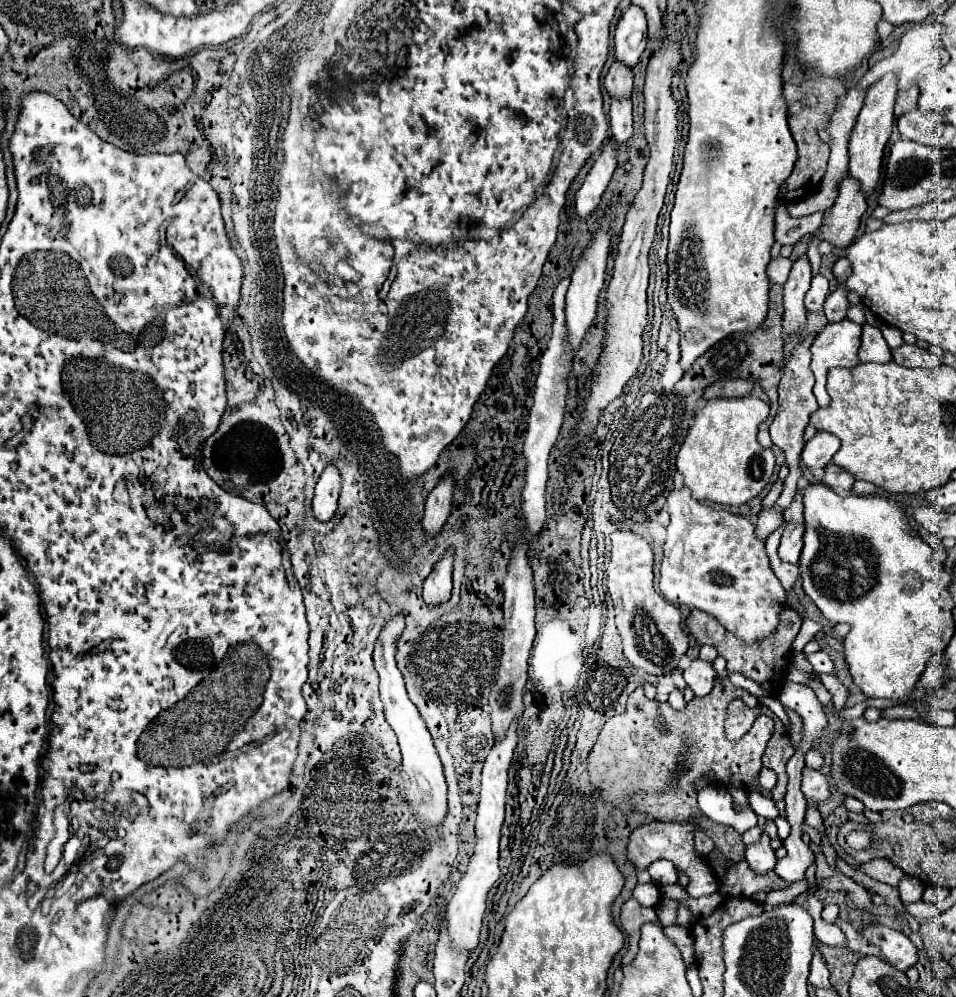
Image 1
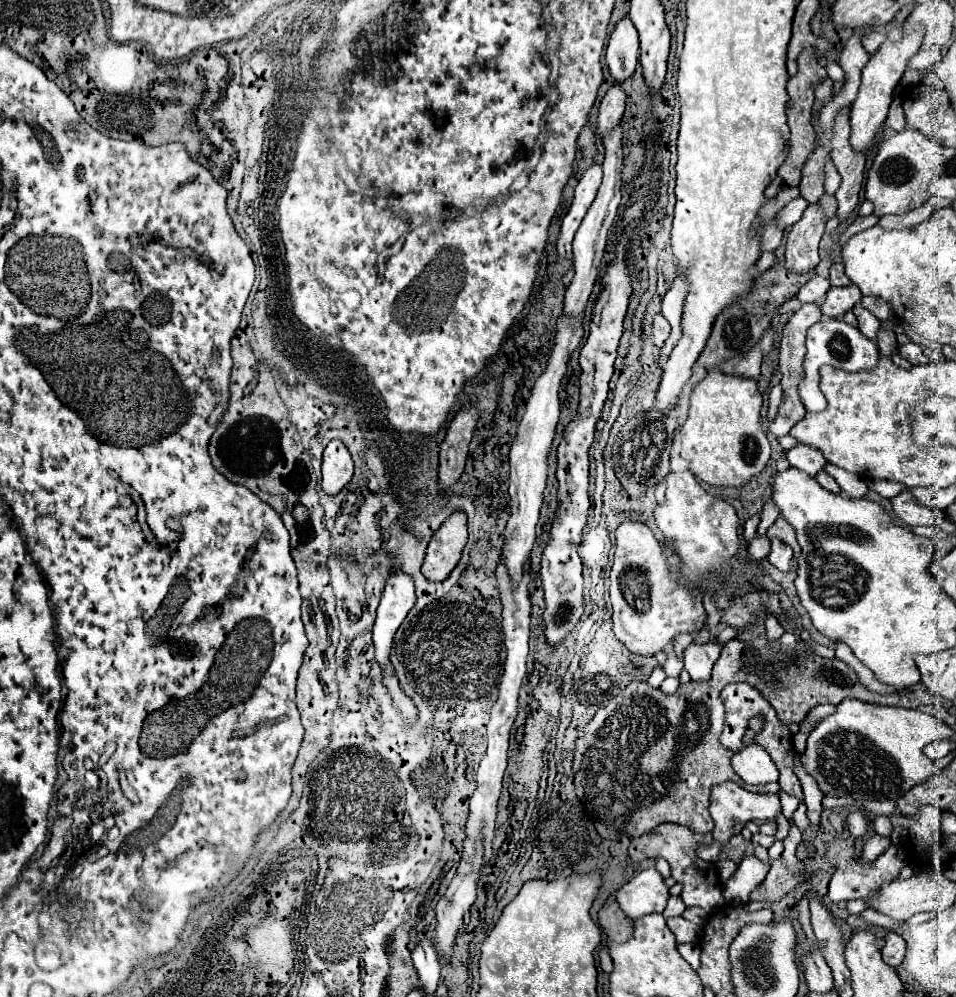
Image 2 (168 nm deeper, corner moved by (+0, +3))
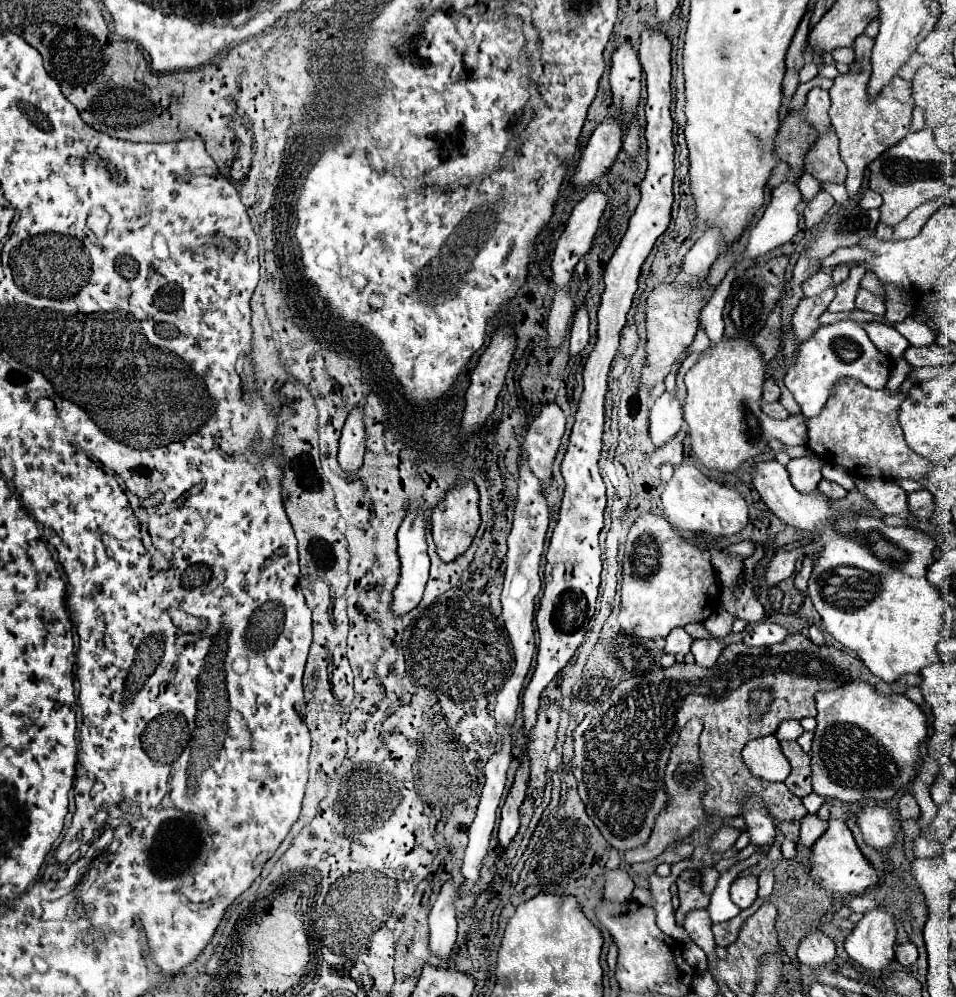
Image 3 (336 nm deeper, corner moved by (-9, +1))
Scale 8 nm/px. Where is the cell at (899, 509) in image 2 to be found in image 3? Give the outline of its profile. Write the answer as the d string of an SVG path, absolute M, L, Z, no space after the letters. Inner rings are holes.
M856 478L856 488L866 494L884 514L908 516L908 498L906 492L896 486L894 480L884 478Z

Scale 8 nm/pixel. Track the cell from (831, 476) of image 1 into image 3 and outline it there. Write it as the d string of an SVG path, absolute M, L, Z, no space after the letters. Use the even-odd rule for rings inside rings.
M822 480L822 482L818 484L818 490L820 490L822 494L826 494L830 500L840 500L840 498L846 496L846 490L844 490L840 484L830 482L830 480Z

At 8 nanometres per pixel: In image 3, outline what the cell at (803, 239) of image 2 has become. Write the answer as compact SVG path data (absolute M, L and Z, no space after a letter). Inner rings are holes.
M820 190L820 192L816 194L816 198L814 198L814 200L806 206L806 210L804 210L806 228L808 228L808 230L816 228L816 226L826 218L826 214L832 210L832 206L834 206L834 198L832 198L826 190Z

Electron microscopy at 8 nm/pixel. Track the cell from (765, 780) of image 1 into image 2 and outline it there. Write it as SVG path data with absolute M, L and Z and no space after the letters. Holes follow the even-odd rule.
M749 744L739 750L731 758L733 770L747 782L747 784L769 784L777 782L777 768L771 762L769 752L759 744Z

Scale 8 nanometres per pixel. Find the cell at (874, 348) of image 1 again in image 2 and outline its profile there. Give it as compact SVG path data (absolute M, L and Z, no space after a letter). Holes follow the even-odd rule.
M855 304L853 314L855 314L855 318L859 320L859 330L861 330L867 338L875 340L875 338L877 338L877 330L879 330L881 322L879 322L879 320L877 320L877 318L867 310L867 308L863 308L861 304Z

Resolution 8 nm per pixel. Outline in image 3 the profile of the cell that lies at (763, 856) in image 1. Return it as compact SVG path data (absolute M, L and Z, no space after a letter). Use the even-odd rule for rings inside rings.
M746 874L732 882L730 898L738 908L742 908L742 910L750 908L752 902L756 900L756 896L758 896L758 876Z

